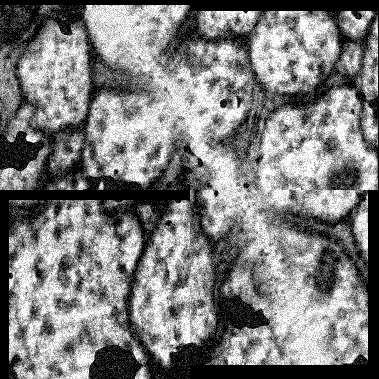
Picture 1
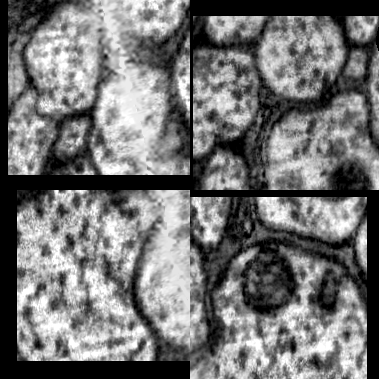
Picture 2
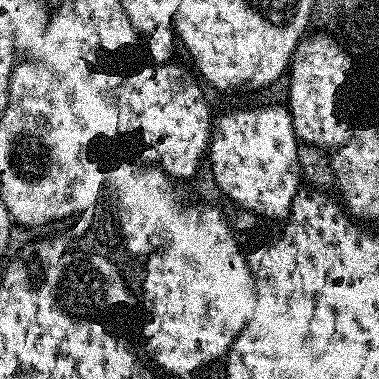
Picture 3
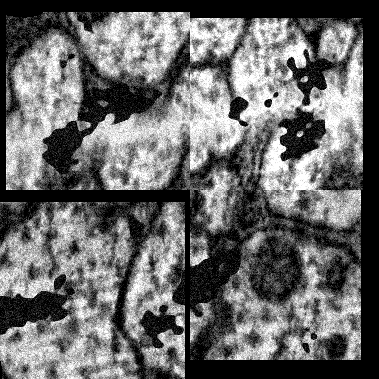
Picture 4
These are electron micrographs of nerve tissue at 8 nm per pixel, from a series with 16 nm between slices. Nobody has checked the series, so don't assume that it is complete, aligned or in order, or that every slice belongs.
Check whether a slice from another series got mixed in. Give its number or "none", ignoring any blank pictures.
none

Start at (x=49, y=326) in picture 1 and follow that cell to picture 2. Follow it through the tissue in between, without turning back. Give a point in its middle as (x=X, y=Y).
(x=69, y=256)

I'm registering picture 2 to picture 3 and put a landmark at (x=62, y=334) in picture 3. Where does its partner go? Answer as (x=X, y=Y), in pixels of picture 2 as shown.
(x=286, y=327)

